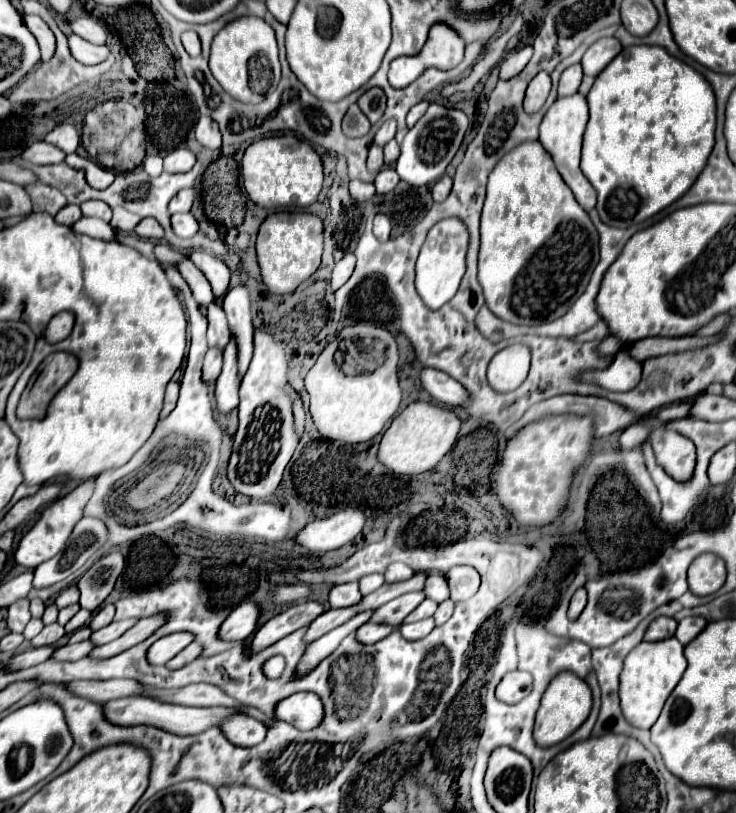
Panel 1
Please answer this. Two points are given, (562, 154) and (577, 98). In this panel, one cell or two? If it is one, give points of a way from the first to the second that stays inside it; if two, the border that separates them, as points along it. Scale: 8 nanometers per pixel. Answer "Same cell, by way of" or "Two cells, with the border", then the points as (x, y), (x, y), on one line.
Same cell, by way of (563, 125)

